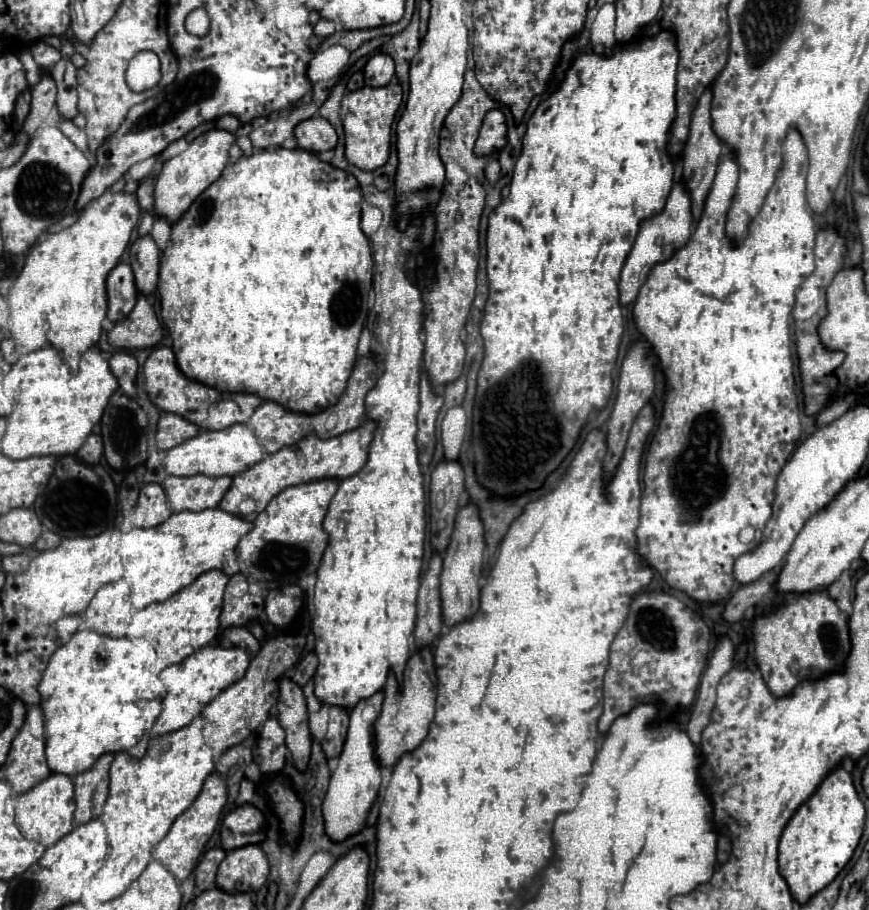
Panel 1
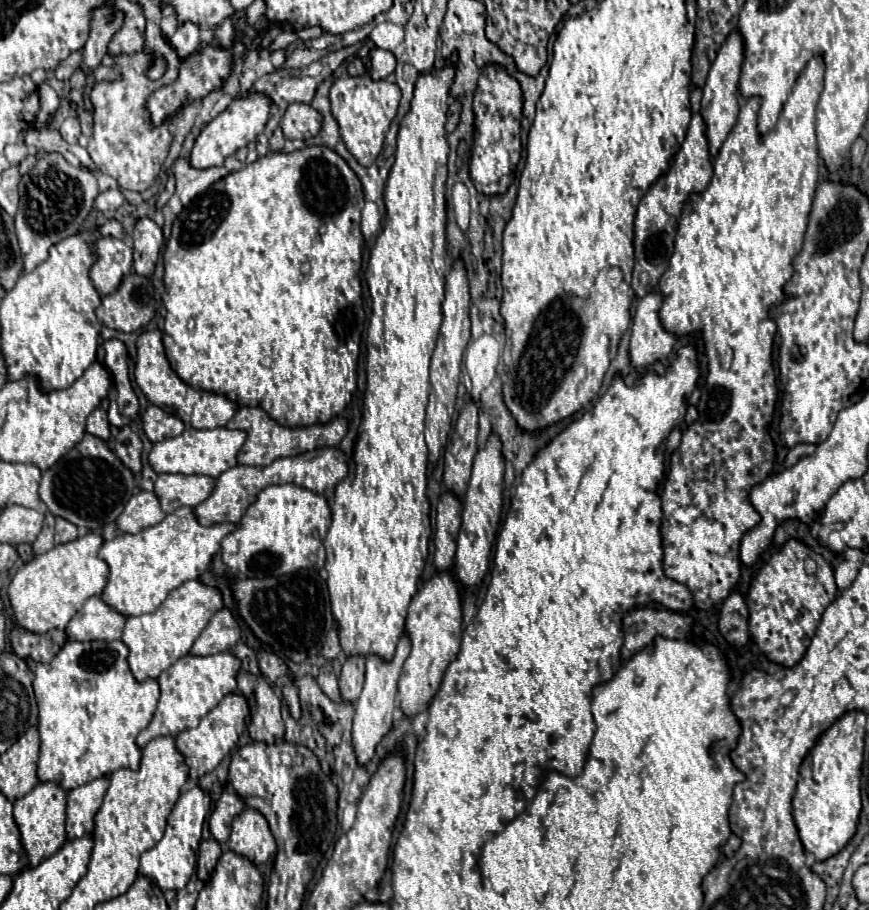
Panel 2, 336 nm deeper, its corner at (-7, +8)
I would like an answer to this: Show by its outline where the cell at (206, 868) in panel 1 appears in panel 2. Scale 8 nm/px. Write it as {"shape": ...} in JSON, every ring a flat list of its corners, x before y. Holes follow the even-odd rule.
{"shape":[[208,839,208,841,202,841,200,843,200,849,198,849,198,869,200,873,212,873,218,859,222,855,222,847,218,845,216,839]]}

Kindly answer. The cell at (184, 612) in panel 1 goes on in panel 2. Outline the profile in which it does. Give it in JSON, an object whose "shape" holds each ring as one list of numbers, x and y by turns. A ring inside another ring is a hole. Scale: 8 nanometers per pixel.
{"shape":[[186,581,178,589,170,591,168,599,154,611,126,619,122,641,128,645,128,663,138,681,148,677,156,679,166,667,176,663,182,655,188,655,202,629,208,625,214,613,224,607,222,593,218,587,204,585,200,581]]}

